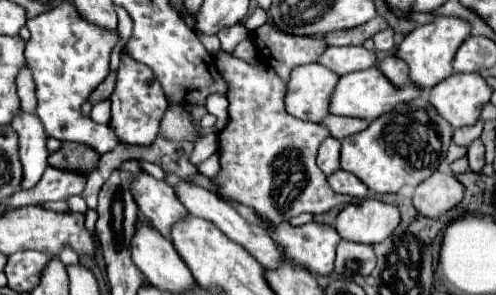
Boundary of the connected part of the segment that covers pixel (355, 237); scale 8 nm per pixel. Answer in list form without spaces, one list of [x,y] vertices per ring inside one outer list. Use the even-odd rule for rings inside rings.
[[[363,200],[345,206],[335,218],[335,230],[343,240],[377,244],[383,242],[399,224],[399,210],[381,200]]]

